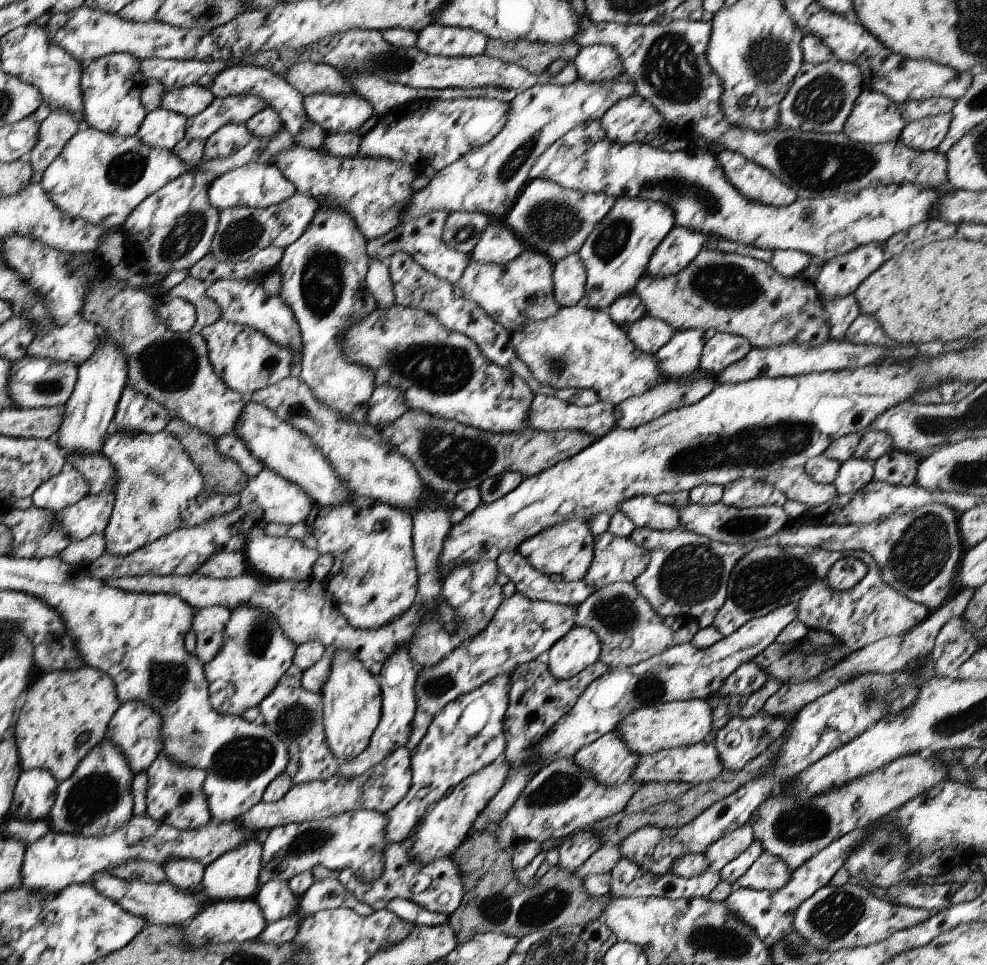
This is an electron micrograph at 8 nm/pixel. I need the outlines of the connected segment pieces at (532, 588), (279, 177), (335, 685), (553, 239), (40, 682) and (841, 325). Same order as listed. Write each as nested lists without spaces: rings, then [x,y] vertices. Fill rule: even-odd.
[[[509,550],[495,560],[499,572],[514,582],[518,593],[535,601],[550,601],[559,605],[576,608],[596,589],[584,582],[563,580],[559,583],[550,581],[550,577],[536,570],[517,550]]]
[[[248,163],[214,178],[208,189],[210,204],[219,211],[235,206],[265,209],[297,193],[296,187],[272,163]]]
[[[338,651],[333,655],[331,673],[323,689],[320,691],[323,698],[323,725],[325,737],[331,753],[340,764],[356,758],[366,750],[371,736],[381,719],[381,690],[378,676],[374,676],[367,668],[348,651]]]
[[[534,179],[523,188],[503,221],[528,250],[542,253],[555,264],[579,252],[588,235],[616,201],[617,198],[604,193],[587,193],[564,188],[546,179]]]
[[[82,665],[41,674],[25,690],[15,719],[14,734],[22,770],[46,769],[58,783],[64,782],[74,774],[81,760],[107,737],[110,719],[120,705],[114,681],[97,668]]]
[[[848,295],[829,303],[822,299],[822,302],[831,324],[830,336],[840,341],[844,338],[848,327],[860,316],[861,310],[857,298],[854,295]]]

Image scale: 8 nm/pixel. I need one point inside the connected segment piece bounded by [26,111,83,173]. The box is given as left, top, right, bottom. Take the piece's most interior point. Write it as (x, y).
(58, 127)

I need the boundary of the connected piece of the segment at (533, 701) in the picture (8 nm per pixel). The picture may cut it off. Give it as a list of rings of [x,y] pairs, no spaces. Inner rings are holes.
[[[538,658],[517,666],[511,672],[509,705],[503,724],[507,738],[504,756],[508,759],[511,771],[504,786],[472,823],[471,832],[488,831],[494,834],[497,825],[505,817],[514,802],[518,800],[520,793],[529,783],[529,780],[540,770],[537,768],[537,763],[529,758],[537,742],[552,728],[554,723],[557,723],[557,720],[560,720],[562,716],[567,715],[573,709],[576,701],[582,696],[586,688],[609,669],[609,666],[598,659],[592,666],[587,666],[576,676],[558,680],[552,676],[545,659]]]

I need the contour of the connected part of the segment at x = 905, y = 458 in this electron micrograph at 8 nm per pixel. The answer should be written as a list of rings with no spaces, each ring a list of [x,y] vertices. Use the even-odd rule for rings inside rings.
[[[893,448],[875,461],[874,479],[891,485],[914,485],[919,463],[918,455]]]

